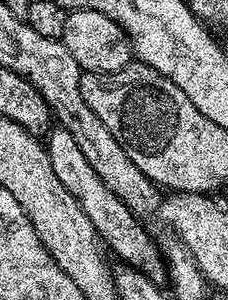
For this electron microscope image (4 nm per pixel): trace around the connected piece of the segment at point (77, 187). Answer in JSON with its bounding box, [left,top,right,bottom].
[44,125,168,284]

